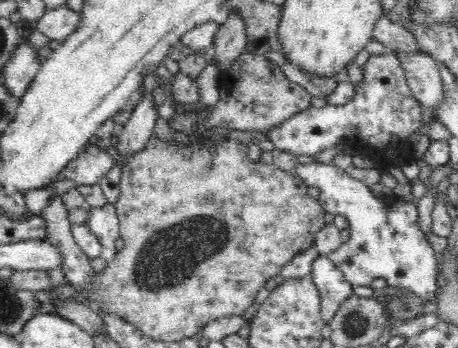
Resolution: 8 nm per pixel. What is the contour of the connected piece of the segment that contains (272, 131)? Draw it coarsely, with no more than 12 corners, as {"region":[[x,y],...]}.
{"region":[[397,53],[370,55],[355,96],[261,130],[315,157],[338,145],[379,173],[422,124]]}

